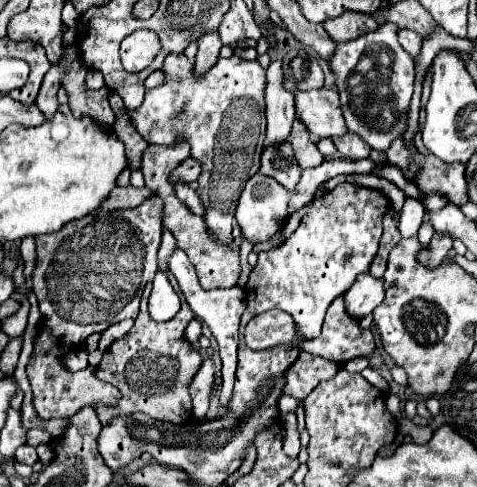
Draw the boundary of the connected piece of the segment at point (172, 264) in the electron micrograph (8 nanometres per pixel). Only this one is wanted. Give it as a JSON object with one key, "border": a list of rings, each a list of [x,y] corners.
{"border":[[[175,249],[167,261],[169,271],[173,273],[173,277],[179,283],[181,293],[185,295],[189,307],[193,309],[193,313],[209,325],[213,337],[219,343],[219,355],[223,361],[223,387],[221,387],[221,405],[227,407],[231,395],[233,395],[233,381],[235,381],[235,369],[237,369],[237,341],[239,341],[239,319],[245,311],[245,291],[241,287],[231,287],[231,289],[217,289],[217,291],[205,291],[195,275],[195,269],[187,257],[187,253],[183,249]]]}

